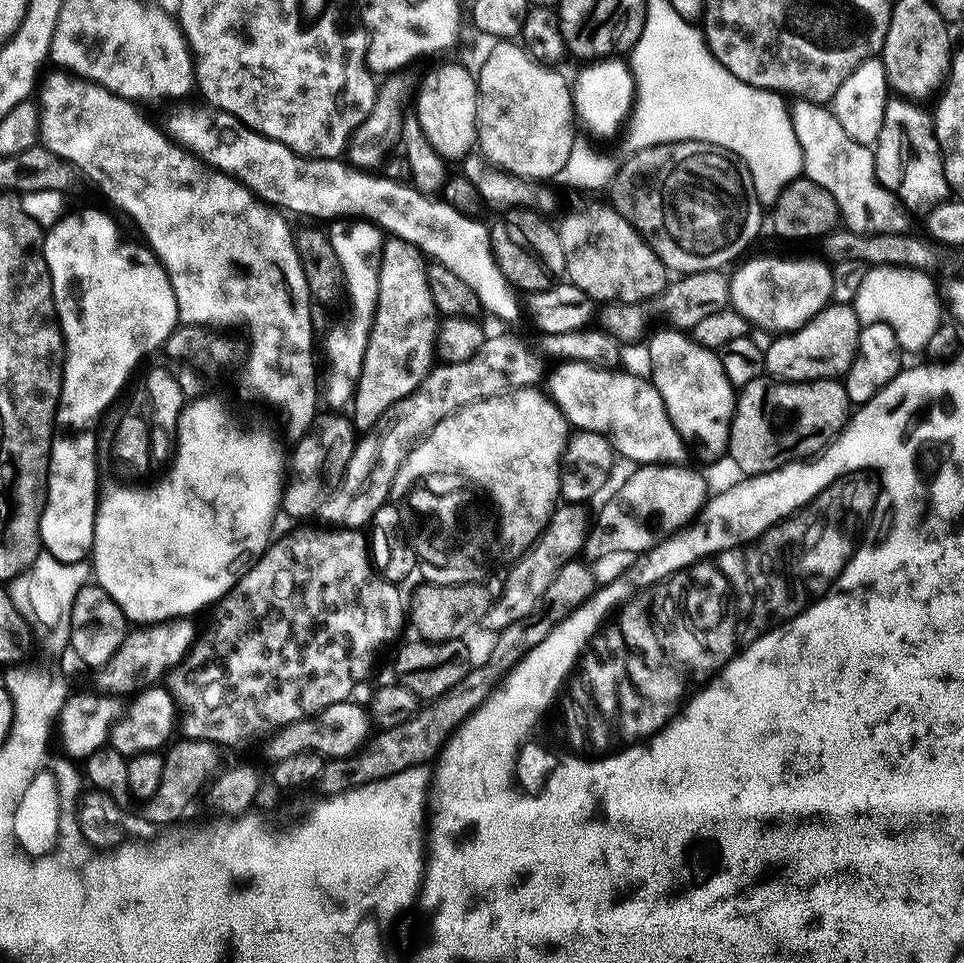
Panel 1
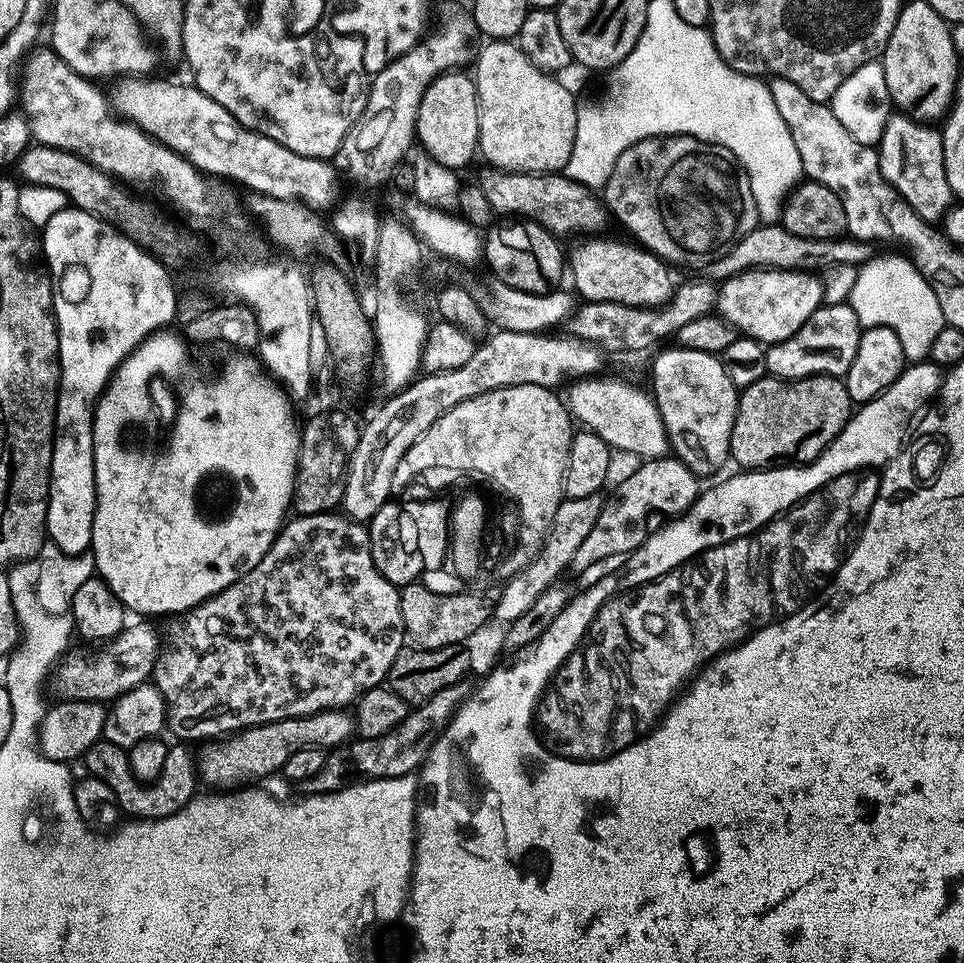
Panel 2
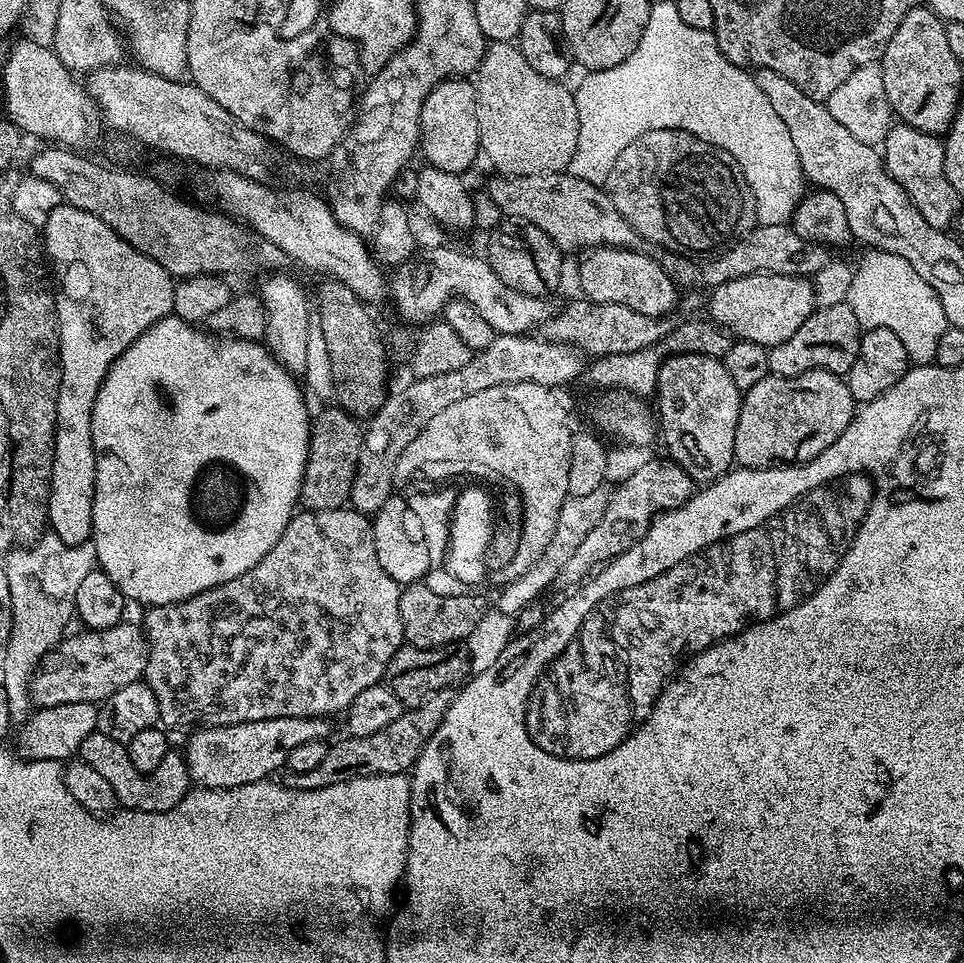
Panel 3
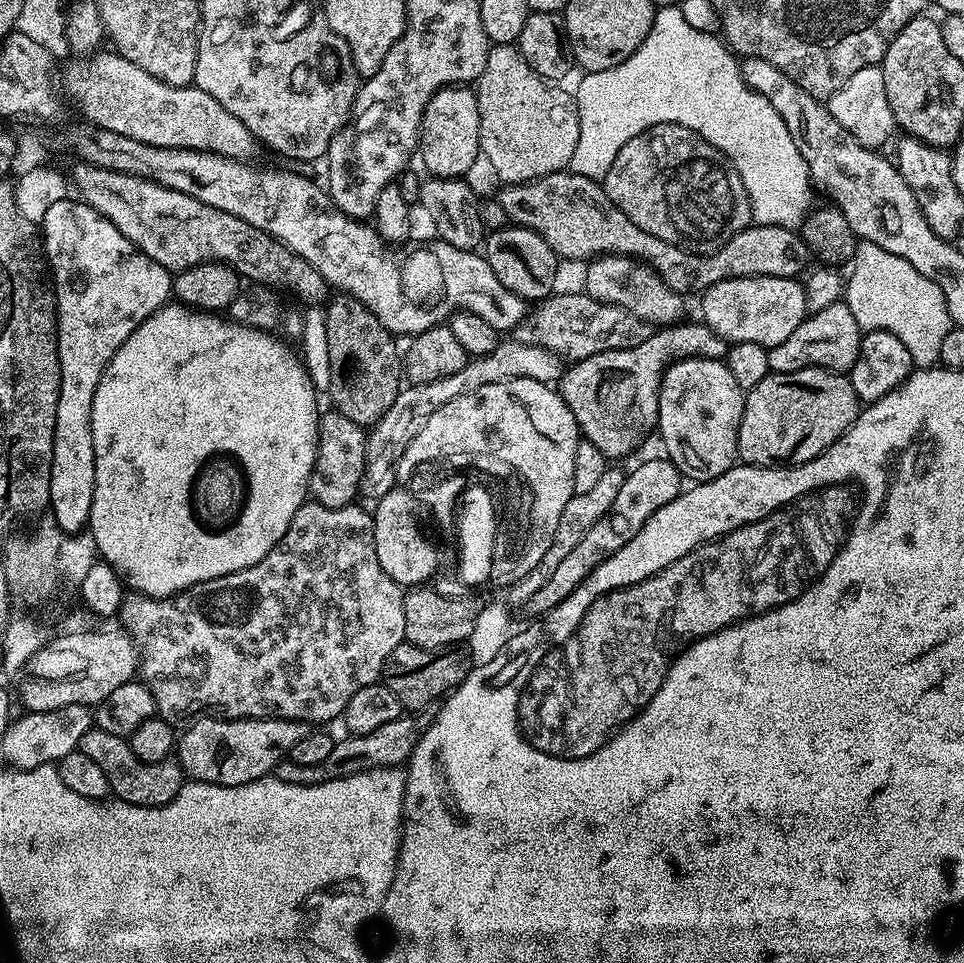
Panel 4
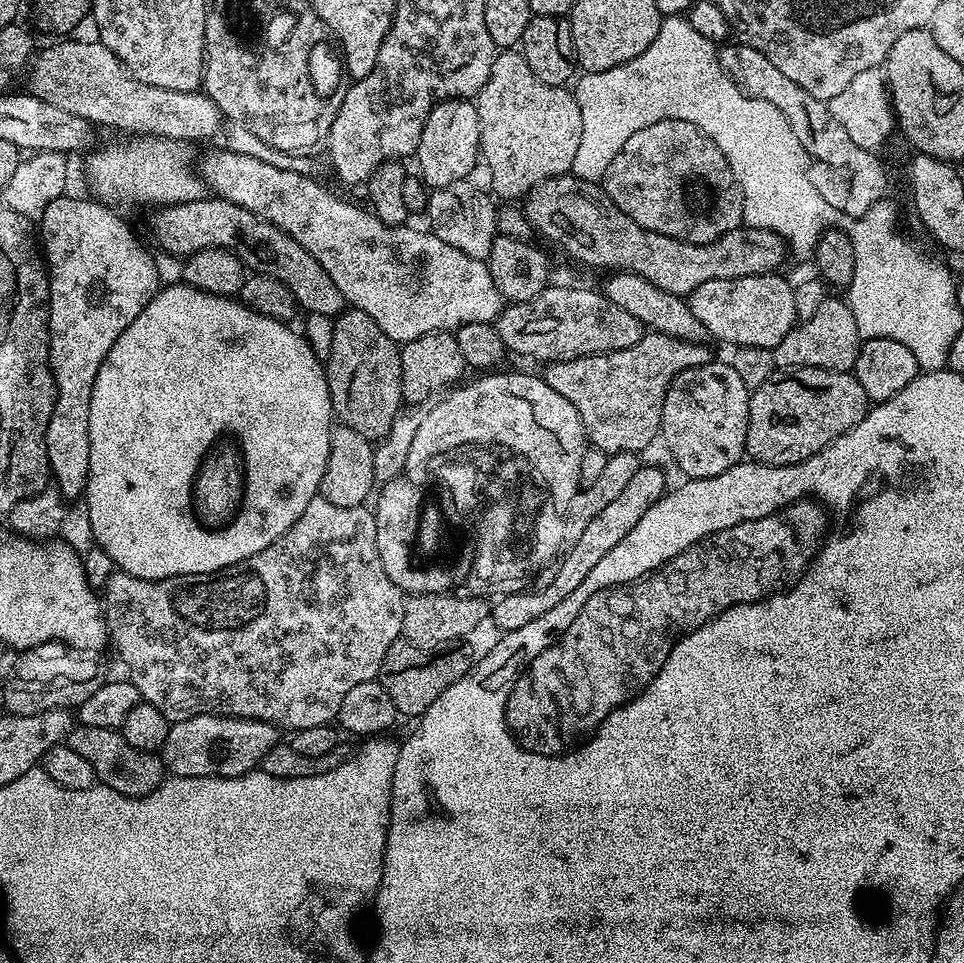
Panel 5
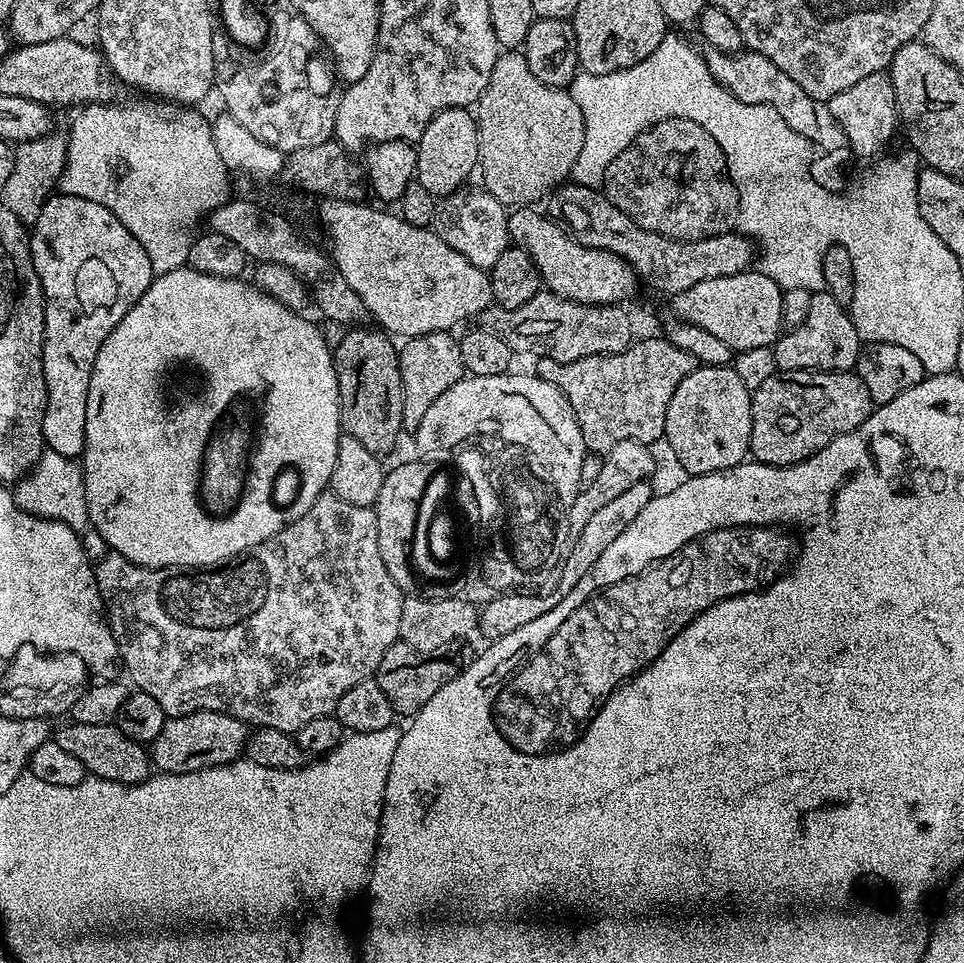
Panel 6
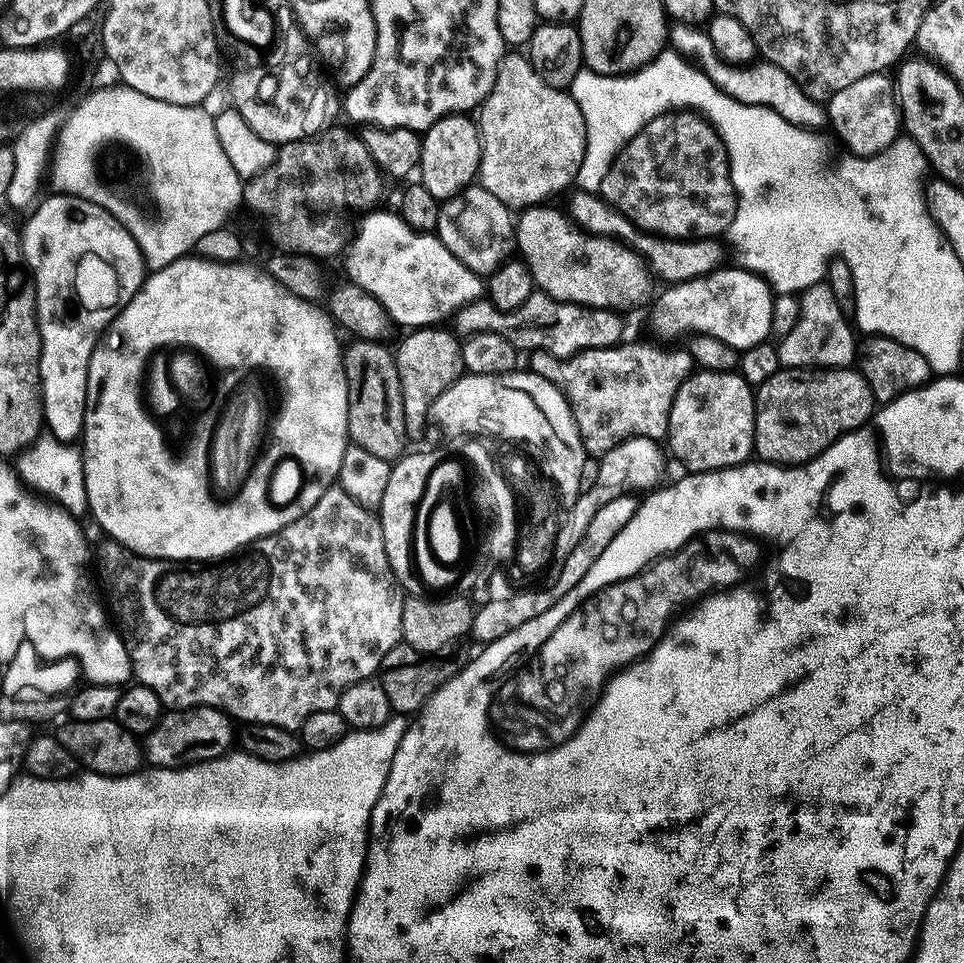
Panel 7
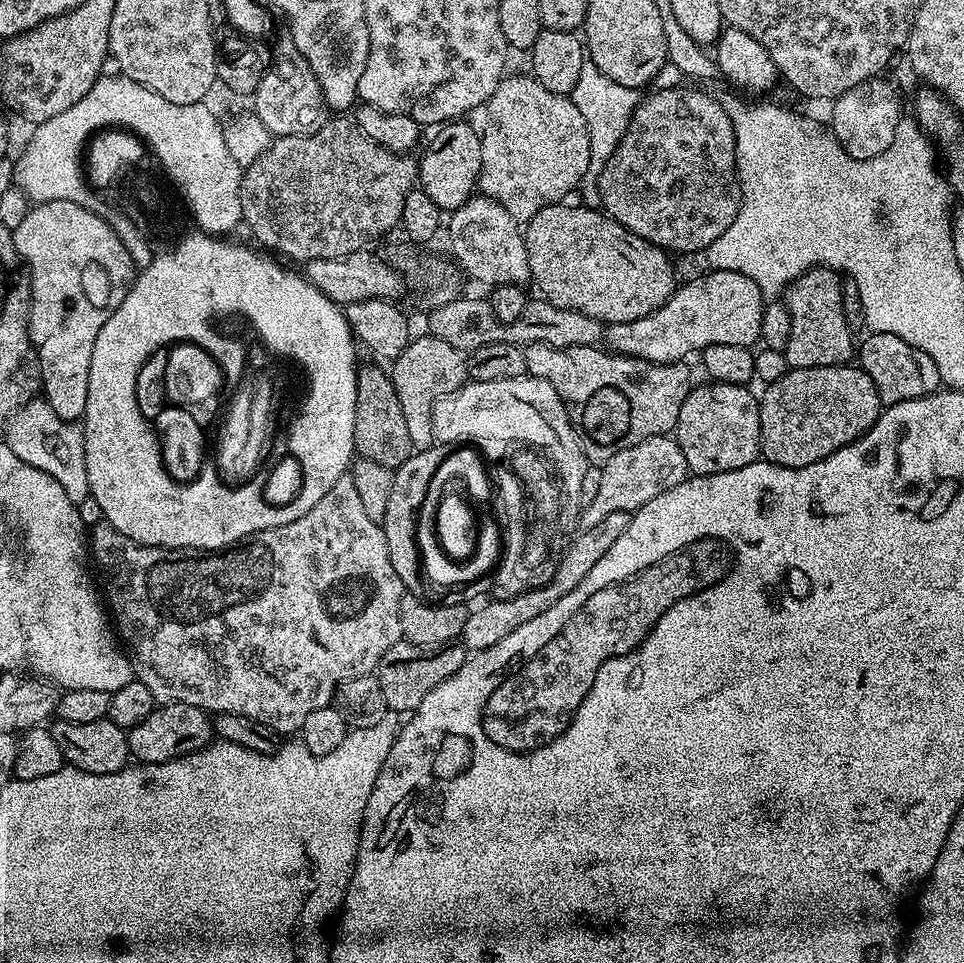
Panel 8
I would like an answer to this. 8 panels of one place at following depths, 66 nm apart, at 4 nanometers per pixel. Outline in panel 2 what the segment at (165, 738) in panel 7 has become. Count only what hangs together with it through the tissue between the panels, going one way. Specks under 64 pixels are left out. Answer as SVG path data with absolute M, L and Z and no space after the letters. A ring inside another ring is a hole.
M328 708L325 712L315 712L309 716L299 716L298 718L286 718L278 722L270 722L262 726L254 726L246 728L239 734L229 735L227 738L217 739L215 742L209 743L208 748L202 752L200 760L199 775L208 784L226 784L234 780L240 780L243 777L250 776L268 776L271 772L279 773L283 769L286 758L290 758L290 754L296 753L303 748L323 748L331 750L341 747L353 739L354 736L354 716L351 711L341 710L338 708Z

